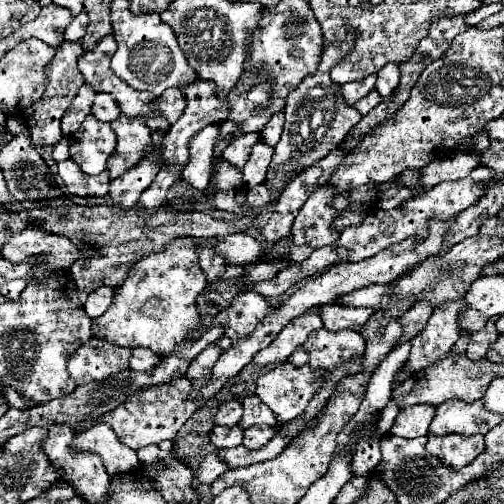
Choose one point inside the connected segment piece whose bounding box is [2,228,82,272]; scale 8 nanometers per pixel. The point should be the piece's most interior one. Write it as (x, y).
(60, 253)

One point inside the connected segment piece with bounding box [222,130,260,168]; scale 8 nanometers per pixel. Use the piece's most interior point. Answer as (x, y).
(238, 150)

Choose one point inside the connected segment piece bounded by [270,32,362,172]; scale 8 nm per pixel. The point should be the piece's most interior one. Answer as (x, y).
(317, 119)

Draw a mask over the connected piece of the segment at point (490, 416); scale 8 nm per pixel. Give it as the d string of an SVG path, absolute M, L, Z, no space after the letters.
M450 400L436 408L428 434L432 436L446 436L452 432L466 434L466 436L486 434L490 428L494 428L494 424L498 424L498 414L488 412L482 400L474 400L472 404Z

